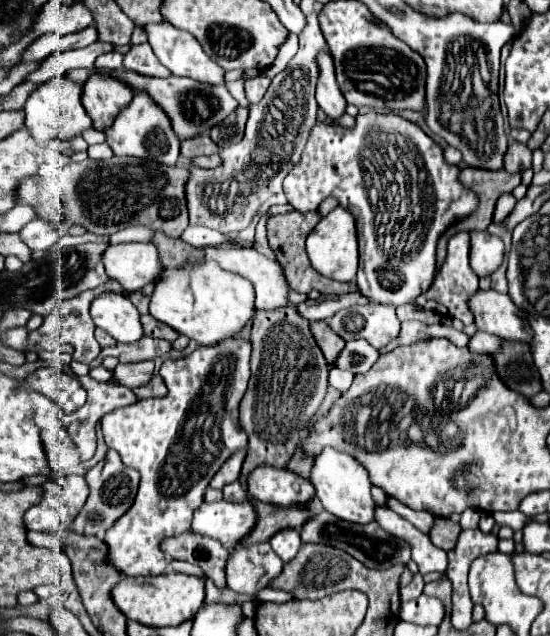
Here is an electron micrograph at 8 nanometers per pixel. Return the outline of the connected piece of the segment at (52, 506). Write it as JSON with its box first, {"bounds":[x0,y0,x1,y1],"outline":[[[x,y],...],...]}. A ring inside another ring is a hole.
{"bounds":[25,475,89,531],"outline":[[[69,475],[43,483],[43,499],[25,513],[31,531],[63,531],[85,505],[89,487],[83,477]]]}

